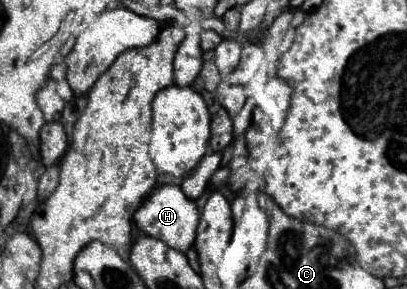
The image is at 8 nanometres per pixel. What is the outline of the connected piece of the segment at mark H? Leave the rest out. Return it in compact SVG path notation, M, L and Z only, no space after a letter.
M165 184L165 186L151 190L151 194L143 200L139 210L133 214L133 222L141 232L163 240L167 246L171 246L179 252L187 252L191 248L191 244L195 240L197 220L199 220L199 212L197 212L195 202L189 200L181 192L181 188L175 184Z

